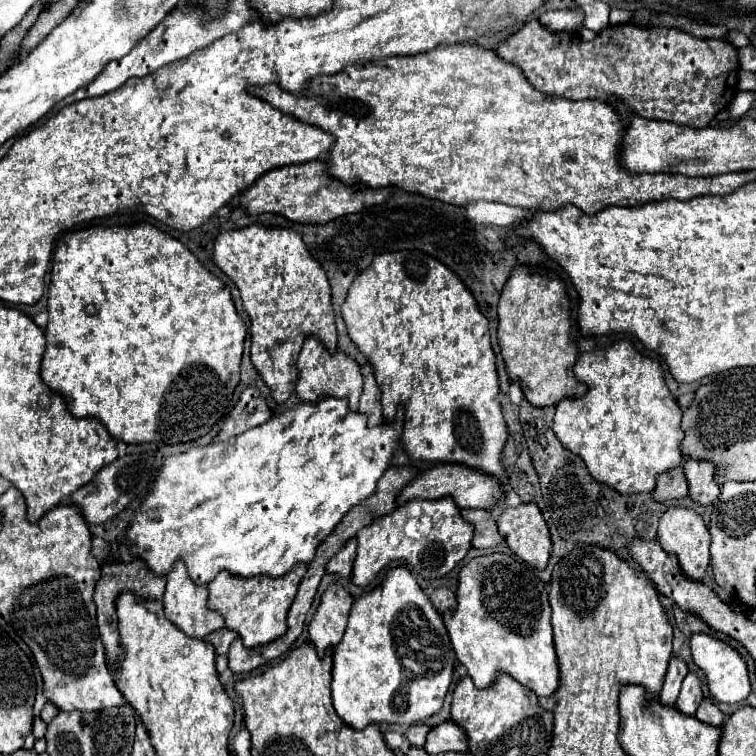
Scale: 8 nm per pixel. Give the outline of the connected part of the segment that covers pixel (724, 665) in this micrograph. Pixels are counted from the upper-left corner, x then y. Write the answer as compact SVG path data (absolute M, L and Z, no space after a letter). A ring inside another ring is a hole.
M693 633L691 635L691 653L693 653L693 661L697 663L699 669L703 669L703 673L707 675L707 683L709 683L709 691L717 701L723 703L741 703L751 687L749 687L749 673L747 673L747 665L743 661L743 657L739 655L737 649L733 649L731 645L727 645L721 639L715 639L707 633Z

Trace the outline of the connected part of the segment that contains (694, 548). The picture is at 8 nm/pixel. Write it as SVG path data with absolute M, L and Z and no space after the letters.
M669 507L663 517L659 519L659 529L657 529L657 541L661 543L663 549L669 553L675 553L679 557L679 565L685 575L689 575L693 581L701 581L705 577L705 569L709 565L709 529L703 521L703 517L687 507Z

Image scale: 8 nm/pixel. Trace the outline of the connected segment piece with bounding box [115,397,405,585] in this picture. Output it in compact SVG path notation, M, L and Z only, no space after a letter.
M321 397L317 403L297 403L291 409L273 415L265 425L257 425L257 429L247 429L245 433L225 441L225 443L209 443L205 447L191 447L185 453L171 455L163 461L163 467L157 475L157 481L153 483L149 495L145 497L141 511L131 519L131 525L123 537L123 543L115 555L119 555L121 561L131 561L133 557L141 557L147 561L147 565L161 575L167 575L175 559L183 559L187 565L187 571L195 583L209 583L219 571L227 569L233 575L239 577L253 577L253 575L271 575L279 577L287 573L295 563L309 563L315 555L317 545L335 529L335 525L343 519L343 515L355 507L357 503L365 501L375 493L379 477L389 469L391 459L395 449L401 443L401 433L403 433L403 423L405 423L405 413L403 407L397 407L397 415L393 421L383 421L379 427L369 427L367 417L361 411L349 411L349 401L345 399L335 399L335 397Z

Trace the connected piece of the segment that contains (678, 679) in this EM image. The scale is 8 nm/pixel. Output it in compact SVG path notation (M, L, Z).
M673 655L671 661L669 661L669 669L667 669L667 675L665 675L665 681L663 681L663 689L661 689L661 697L659 697L665 705L675 705L677 695L679 695L679 687L683 683L687 671L689 671L687 663L681 657Z

